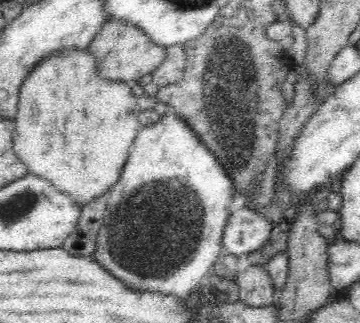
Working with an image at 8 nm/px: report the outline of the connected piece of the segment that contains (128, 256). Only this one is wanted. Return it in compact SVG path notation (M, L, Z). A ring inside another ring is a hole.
M167 106L166 114L158 122L140 125L121 175L109 189L104 223L90 259L133 291L157 291L186 300L207 280L209 269L224 254L221 239L235 197L232 177L201 143L191 126Z

